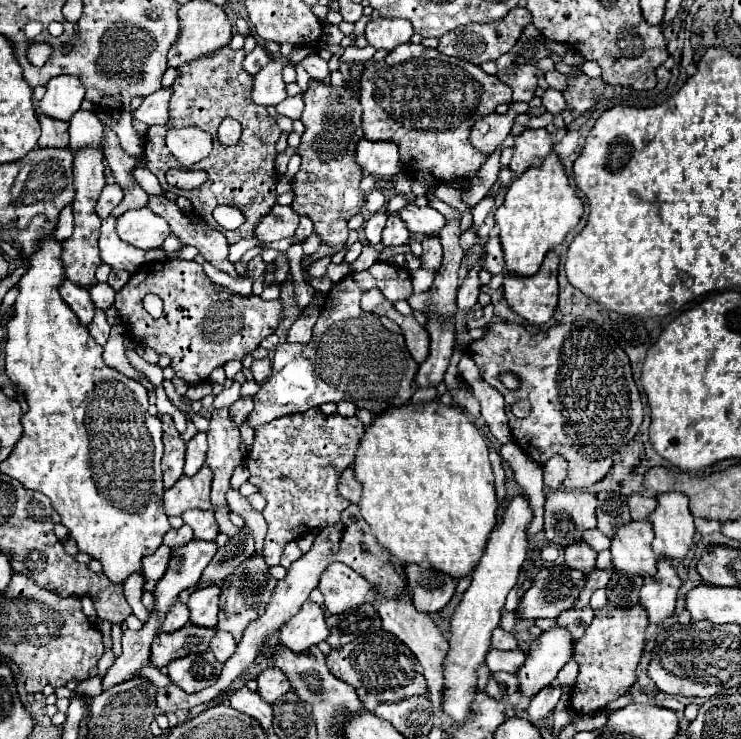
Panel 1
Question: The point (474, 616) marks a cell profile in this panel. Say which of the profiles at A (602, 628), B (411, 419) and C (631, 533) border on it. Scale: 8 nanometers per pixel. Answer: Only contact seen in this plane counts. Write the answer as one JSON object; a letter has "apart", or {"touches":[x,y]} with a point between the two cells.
{"A":"apart","B":{"touches":[484,549]},"C":"apart"}

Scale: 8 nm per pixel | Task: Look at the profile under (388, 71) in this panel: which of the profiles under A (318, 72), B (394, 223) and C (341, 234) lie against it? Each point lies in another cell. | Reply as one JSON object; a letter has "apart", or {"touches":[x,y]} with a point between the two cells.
{"A":"apart","B":"apart","C":{"touches":[360,116]}}

